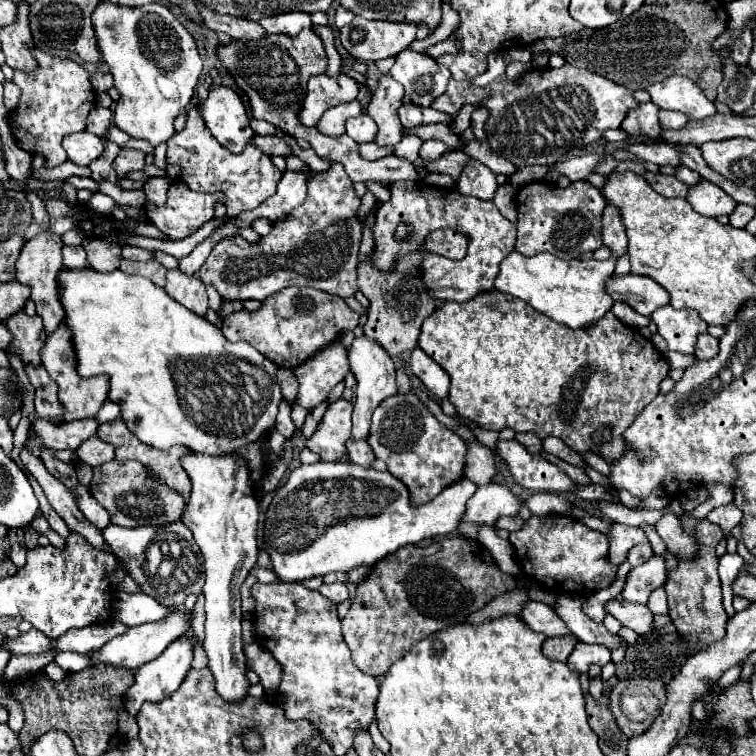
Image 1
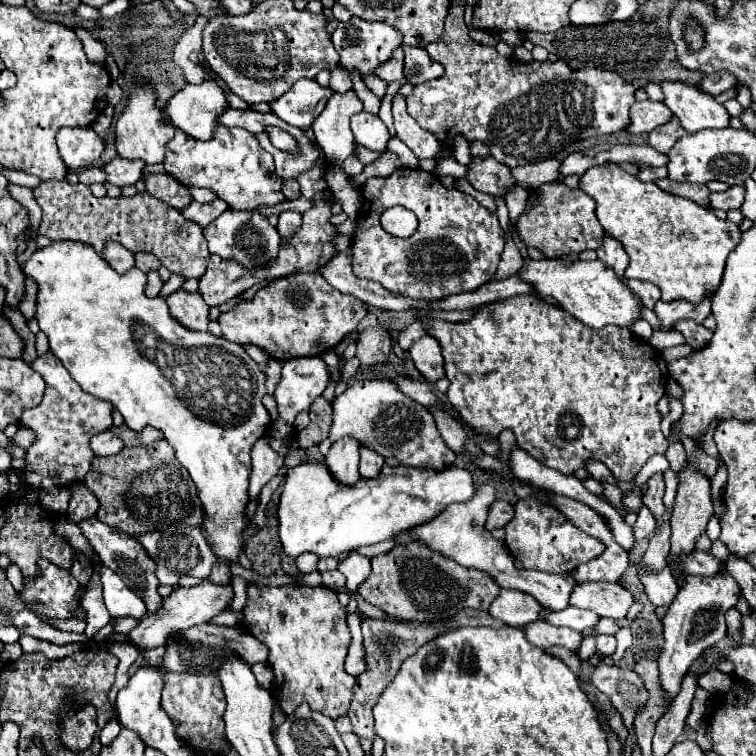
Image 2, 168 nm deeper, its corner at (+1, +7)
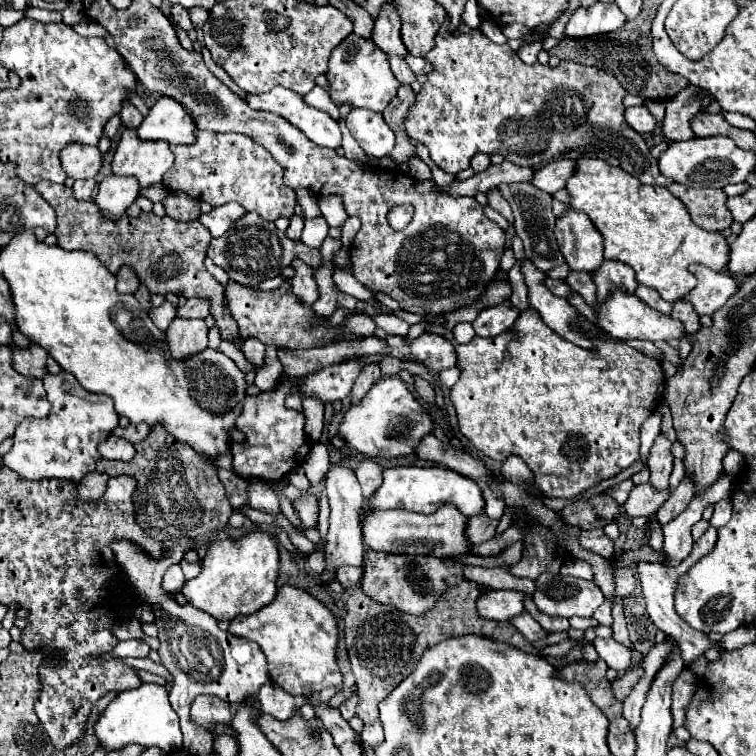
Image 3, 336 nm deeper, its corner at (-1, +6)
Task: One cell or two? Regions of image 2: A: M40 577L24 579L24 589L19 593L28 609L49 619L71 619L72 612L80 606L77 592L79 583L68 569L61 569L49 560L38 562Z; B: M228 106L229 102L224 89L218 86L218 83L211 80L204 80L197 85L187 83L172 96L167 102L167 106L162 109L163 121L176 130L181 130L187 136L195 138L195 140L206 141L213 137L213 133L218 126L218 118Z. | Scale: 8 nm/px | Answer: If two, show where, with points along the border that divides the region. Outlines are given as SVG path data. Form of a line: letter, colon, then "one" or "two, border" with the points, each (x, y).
A: one
B: one

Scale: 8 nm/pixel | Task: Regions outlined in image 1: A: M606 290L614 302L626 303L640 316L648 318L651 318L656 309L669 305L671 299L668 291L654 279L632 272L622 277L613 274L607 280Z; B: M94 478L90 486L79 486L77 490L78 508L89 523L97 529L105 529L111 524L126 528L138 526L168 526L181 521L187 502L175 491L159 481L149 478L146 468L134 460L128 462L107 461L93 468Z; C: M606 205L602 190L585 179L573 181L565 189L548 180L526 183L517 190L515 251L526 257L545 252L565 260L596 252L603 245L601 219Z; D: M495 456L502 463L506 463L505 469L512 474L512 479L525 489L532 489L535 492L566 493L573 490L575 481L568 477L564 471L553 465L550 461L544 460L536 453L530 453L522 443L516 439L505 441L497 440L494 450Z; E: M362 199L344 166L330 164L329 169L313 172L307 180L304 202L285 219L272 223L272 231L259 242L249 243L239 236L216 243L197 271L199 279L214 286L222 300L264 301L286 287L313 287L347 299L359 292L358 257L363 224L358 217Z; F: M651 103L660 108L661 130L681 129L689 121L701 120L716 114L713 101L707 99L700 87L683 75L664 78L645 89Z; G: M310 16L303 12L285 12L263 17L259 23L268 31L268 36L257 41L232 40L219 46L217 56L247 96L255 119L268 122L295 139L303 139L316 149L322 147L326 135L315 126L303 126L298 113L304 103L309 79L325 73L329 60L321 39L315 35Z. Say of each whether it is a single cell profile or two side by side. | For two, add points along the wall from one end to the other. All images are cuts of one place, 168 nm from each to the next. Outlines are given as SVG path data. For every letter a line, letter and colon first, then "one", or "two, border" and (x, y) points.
A: one
B: two, border (87, 487), (86, 489), (91, 496), (109, 514), (111, 523)
C: one
D: one
E: one
F: two, border (661, 110), (678, 110), (685, 113), (691, 119)
G: two, border (312, 28), (305, 27), (294, 35), (282, 33), (269, 34)

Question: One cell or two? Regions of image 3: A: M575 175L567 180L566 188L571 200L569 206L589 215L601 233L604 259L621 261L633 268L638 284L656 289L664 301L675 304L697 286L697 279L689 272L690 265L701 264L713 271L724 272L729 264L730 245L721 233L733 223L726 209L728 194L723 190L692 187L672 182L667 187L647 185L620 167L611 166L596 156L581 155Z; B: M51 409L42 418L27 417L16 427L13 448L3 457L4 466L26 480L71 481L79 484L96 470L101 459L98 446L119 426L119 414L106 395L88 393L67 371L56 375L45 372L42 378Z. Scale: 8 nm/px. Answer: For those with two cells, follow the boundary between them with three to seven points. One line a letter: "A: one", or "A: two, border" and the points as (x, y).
A: two, border (665, 188), (682, 202), (694, 222), (709, 230), (718, 230), (720, 232)
B: one

